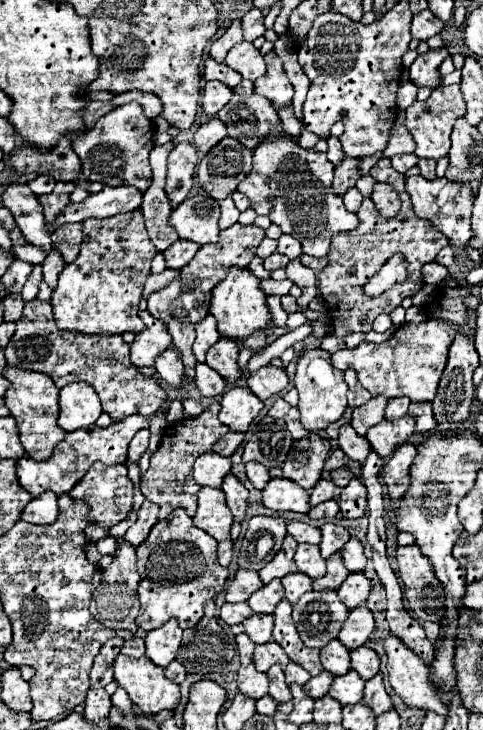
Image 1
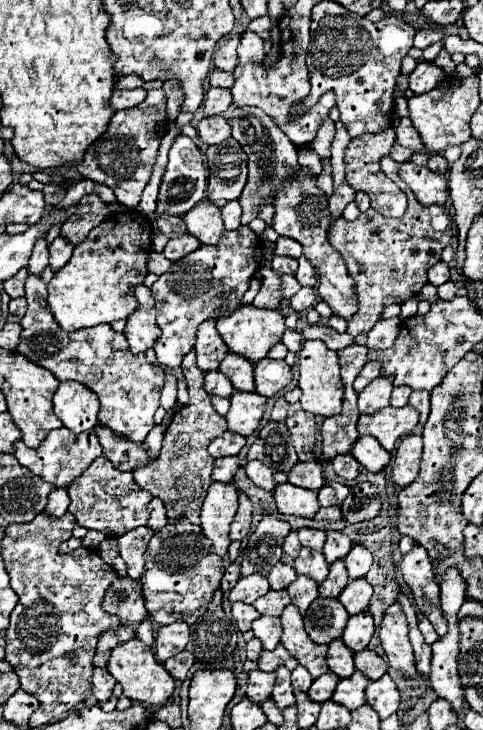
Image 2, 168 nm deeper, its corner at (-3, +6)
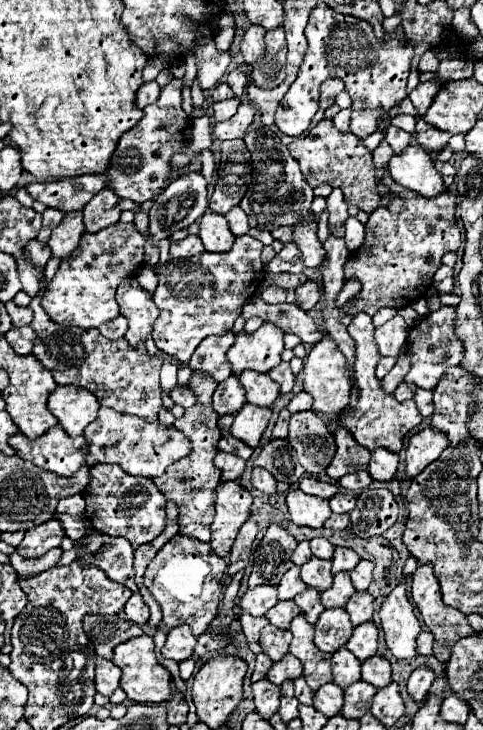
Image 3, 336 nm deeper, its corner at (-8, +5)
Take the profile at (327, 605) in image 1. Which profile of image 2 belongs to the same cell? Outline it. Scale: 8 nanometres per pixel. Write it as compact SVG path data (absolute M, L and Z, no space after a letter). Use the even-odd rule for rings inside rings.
M317 598L311 602L305 614L305 630L309 638L317 644L329 644L341 638L343 628L349 620L345 606L341 606L339 598Z

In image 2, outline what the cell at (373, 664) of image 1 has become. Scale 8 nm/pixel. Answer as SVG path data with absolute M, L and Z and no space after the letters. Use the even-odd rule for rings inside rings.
M365 648L363 652L355 652L355 668L361 670L369 680L377 680L387 672L385 660L369 648Z

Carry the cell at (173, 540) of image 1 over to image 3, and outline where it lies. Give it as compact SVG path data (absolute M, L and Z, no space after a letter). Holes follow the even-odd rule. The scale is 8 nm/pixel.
M176 535L158 551L156 559L150 561L144 573L144 585L162 607L164 625L178 627L186 623L190 625L194 637L200 637L218 613L218 603L222 595L220 581L224 573L226 573L224 559L214 555L208 543L202 543L186 535Z

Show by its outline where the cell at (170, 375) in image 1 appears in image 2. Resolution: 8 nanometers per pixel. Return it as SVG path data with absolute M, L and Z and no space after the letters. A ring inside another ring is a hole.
M239 226L233 232L225 230L217 246L205 246L205 244L201 244L197 252L191 252L185 258L173 262L171 270L167 270L165 274L159 276L159 280L153 284L151 292L153 292L155 308L157 308L157 324L159 324L161 332L163 332L161 338L157 340L157 344L153 346L155 354L157 354L157 362L161 366L179 368L183 356L195 346L195 332L197 332L199 324L205 322L205 320L209 320L209 318L219 318L227 310L233 310L235 306L239 306L243 294L249 288L251 276L261 266L263 256L257 256L257 252L261 250L261 246L263 244L261 244L259 236L249 226Z

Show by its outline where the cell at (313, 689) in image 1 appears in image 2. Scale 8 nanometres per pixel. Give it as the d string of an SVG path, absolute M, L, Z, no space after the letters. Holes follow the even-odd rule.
M327 672L321 678L315 678L313 680L313 684L311 684L311 688L309 688L307 694L309 694L311 700L315 700L315 702L321 704L321 702L325 702L325 700L329 700L333 696L333 690L335 690L337 682L339 682L337 674Z

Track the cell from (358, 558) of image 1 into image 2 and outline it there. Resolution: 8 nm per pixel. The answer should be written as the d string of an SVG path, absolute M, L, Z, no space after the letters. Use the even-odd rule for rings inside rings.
M355 544L345 556L345 566L351 578L363 578L371 568L371 552L363 544Z

